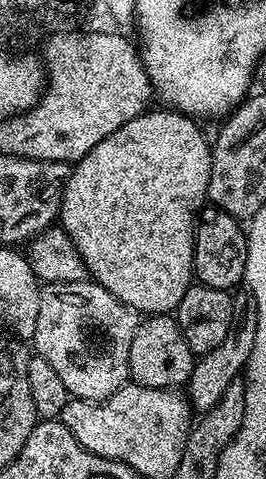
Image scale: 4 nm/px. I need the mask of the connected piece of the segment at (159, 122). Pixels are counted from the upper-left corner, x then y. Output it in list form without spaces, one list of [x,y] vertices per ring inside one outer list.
[[[147,110],[141,116],[132,118],[132,122],[124,122],[116,134],[108,134],[104,142],[99,142],[97,146],[92,146],[84,158],[80,158],[69,169],[66,185],[62,188],[62,207],[60,209],[60,226],[72,238],[76,250],[80,252],[80,258],[86,263],[87,273],[92,277],[93,283],[104,286],[104,290],[111,292],[121,304],[127,304],[139,314],[149,314],[160,316],[170,314],[177,309],[180,298],[190,288],[195,279],[194,274],[194,233],[196,231],[196,221],[207,203],[208,182],[210,181],[210,150],[211,141],[206,140],[204,133],[198,129],[197,119],[185,116],[182,112],[173,110],[161,110],[154,112]]]

